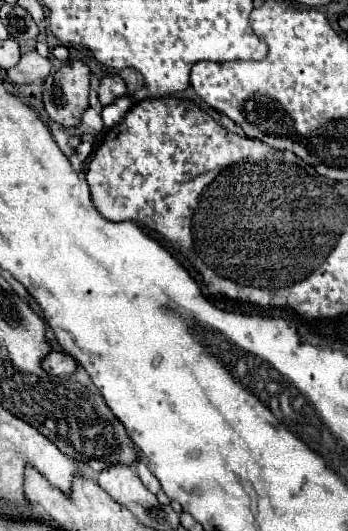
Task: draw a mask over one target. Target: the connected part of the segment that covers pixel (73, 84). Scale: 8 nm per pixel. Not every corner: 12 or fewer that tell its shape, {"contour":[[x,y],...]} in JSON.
{"contour":[[61,65],[43,83],[47,115],[79,127],[89,107],[89,67]]}

